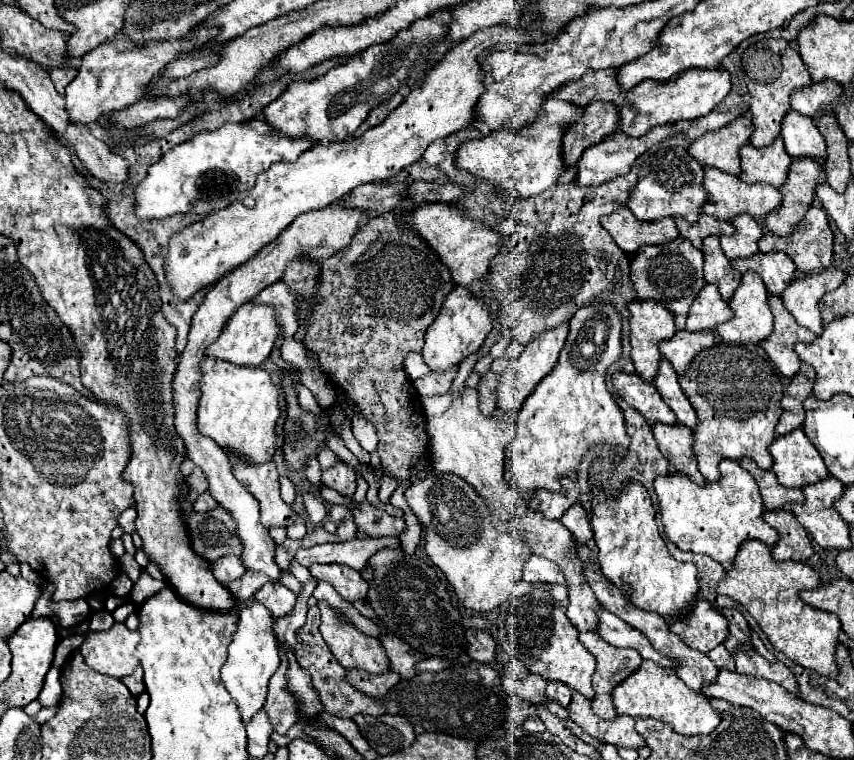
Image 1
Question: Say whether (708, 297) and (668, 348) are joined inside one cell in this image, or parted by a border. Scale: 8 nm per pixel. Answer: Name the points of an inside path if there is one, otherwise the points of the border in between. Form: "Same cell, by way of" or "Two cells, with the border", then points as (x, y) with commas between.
Two cells, with the border (685, 330), (696, 332), (699, 330), (714, 329)

